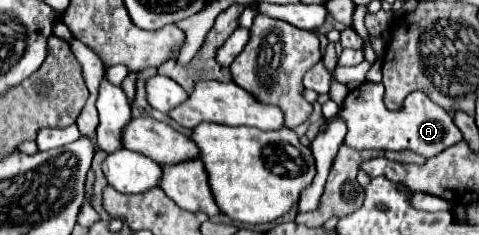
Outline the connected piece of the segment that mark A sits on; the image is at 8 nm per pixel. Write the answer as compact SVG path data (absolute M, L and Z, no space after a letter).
M363 83L359 89L351 91L343 105L339 107L339 115L347 123L345 143L353 149L383 149L383 151L403 151L411 149L423 157L435 157L447 147L459 143L463 139L461 131L453 123L451 115L437 107L427 99L425 93L413 91L407 95L401 111L387 111L383 105L383 85L381 83Z

